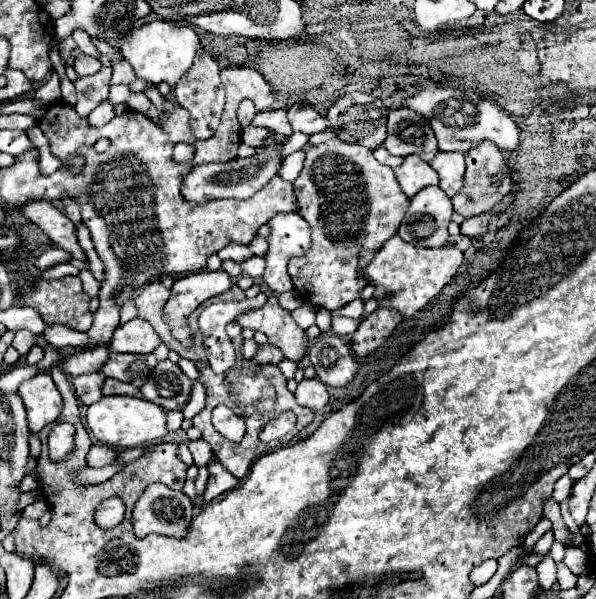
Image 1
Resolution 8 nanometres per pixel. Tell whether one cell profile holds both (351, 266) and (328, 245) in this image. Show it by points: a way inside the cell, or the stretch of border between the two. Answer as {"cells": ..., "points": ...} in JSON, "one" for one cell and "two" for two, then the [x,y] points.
{"cells":"one","points":[[343,254]]}

